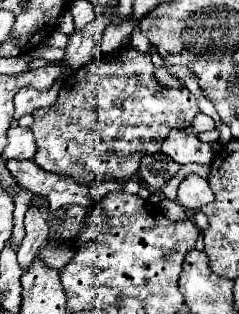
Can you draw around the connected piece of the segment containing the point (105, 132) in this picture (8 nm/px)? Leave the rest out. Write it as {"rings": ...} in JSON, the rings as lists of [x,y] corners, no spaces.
{"rings":[[[128,45],[128,47],[118,47],[118,49],[112,51],[112,53],[102,53],[102,55],[98,55],[98,57],[92,59],[88,65],[84,65],[82,69],[78,69],[74,75],[70,75],[70,77],[64,79],[64,85],[62,85],[62,89],[60,89],[60,93],[58,93],[58,99],[56,99],[56,103],[54,103],[52,107],[42,107],[42,109],[36,109],[36,113],[32,113],[32,115],[34,115],[34,123],[32,123],[30,129],[32,129],[32,133],[34,133],[34,137],[36,137],[36,145],[38,145],[38,153],[36,153],[36,157],[34,157],[36,165],[40,165],[42,169],[46,169],[46,171],[50,171],[50,173],[58,173],[58,175],[72,177],[72,179],[74,179],[76,183],[80,183],[80,185],[94,185],[94,183],[104,181],[106,177],[108,177],[110,181],[134,177],[134,175],[138,173],[140,159],[142,159],[144,155],[158,153],[160,147],[162,147],[162,143],[164,143],[164,139],[170,135],[172,129],[186,129],[186,127],[190,127],[192,121],[194,121],[194,117],[200,113],[198,103],[196,103],[196,95],[192,95],[188,89],[176,89],[176,87],[162,85],[164,95],[156,95],[156,89],[160,89],[160,83],[158,83],[158,79],[154,77],[154,65],[152,65],[152,61],[150,61],[150,53],[142,53],[142,51],[138,51],[138,49],[134,49],[134,47]]]}

